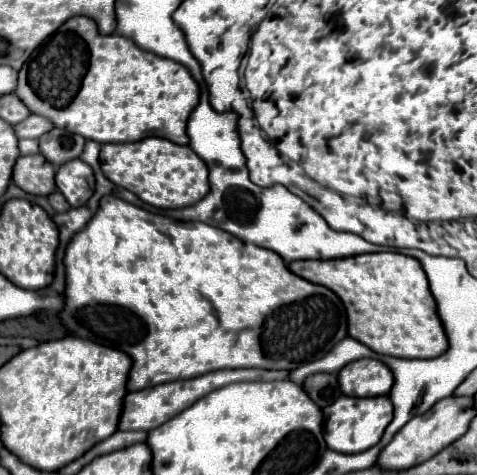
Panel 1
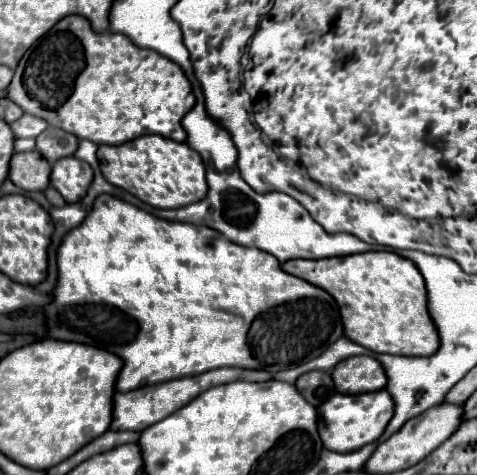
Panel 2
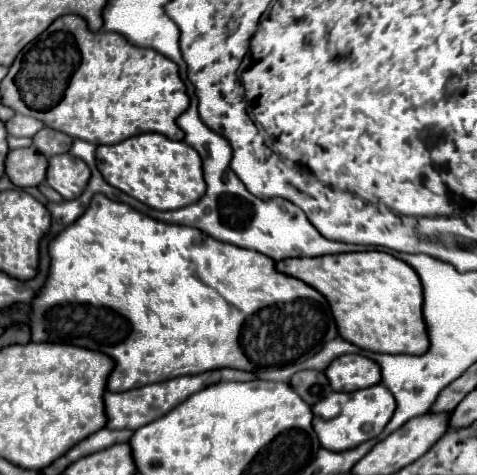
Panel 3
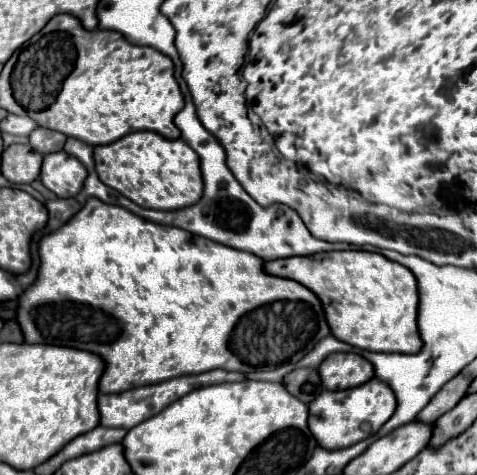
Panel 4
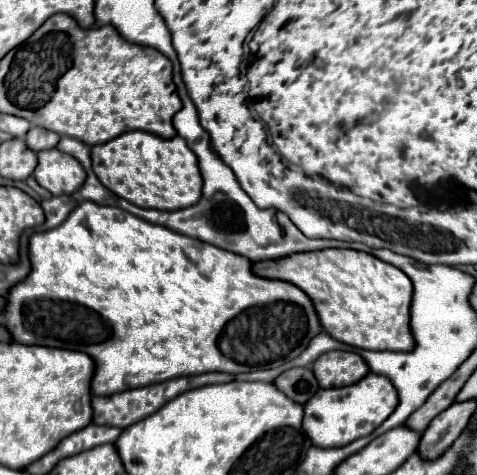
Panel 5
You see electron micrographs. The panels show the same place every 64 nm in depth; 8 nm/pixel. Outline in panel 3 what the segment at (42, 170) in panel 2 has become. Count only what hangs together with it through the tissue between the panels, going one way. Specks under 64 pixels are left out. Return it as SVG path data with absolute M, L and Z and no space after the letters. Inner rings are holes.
M34 146L14 148L6 156L6 176L18 188L38 186L44 182L48 160Z

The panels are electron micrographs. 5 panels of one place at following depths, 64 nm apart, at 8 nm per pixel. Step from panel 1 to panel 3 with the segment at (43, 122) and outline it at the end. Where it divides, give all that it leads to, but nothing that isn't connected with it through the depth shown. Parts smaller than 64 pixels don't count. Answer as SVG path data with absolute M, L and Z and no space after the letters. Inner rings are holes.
M14 114L12 120L8 120L4 126L10 136L34 136L40 128L44 128L40 120L32 116L22 116L22 114Z

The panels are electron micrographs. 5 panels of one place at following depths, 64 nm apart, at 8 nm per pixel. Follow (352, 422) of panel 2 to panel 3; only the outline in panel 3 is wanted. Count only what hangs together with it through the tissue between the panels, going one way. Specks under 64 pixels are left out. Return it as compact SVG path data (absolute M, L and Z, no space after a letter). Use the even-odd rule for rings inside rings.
M374 384L370 388L362 388L356 392L332 392L332 396L324 396L320 404L312 406L312 428L324 448L332 452L342 452L378 436L392 418L394 410L394 396L392 392L388 392L384 384Z

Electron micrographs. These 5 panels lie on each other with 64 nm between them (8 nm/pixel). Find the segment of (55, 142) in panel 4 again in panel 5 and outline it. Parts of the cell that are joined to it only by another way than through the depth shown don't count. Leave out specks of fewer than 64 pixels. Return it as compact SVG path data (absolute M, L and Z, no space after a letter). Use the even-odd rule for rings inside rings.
M30 128L26 132L26 144L34 152L56 148L58 140L60 140L60 136L56 132L50 132L50 130L44 130L44 128Z

